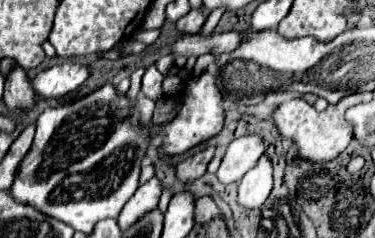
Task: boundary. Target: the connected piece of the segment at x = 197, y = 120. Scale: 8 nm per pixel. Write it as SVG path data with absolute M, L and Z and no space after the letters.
M203 72L199 78L189 78L185 82L187 98L177 114L177 118L165 124L161 130L153 130L153 134L163 136L165 154L183 154L189 148L197 146L203 140L213 138L223 128L223 108L221 108L221 92L215 86L215 78L209 72Z

